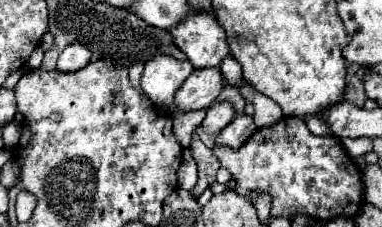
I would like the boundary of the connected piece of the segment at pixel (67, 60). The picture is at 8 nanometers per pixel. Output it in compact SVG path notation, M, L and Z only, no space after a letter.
M73 43L69 47L65 47L65 51L59 55L57 61L57 69L59 71L77 71L81 67L85 67L91 59L91 51L87 45L83 43Z

